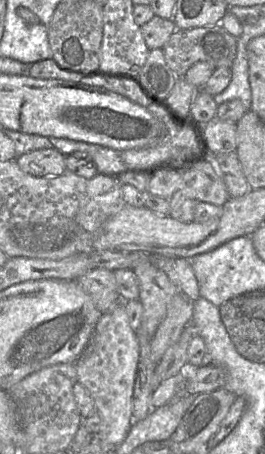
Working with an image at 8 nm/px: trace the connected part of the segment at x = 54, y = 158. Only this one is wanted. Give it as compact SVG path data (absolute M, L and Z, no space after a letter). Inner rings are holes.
M56 148L37 149L16 158L19 168L32 176L59 176L66 171L65 155Z

